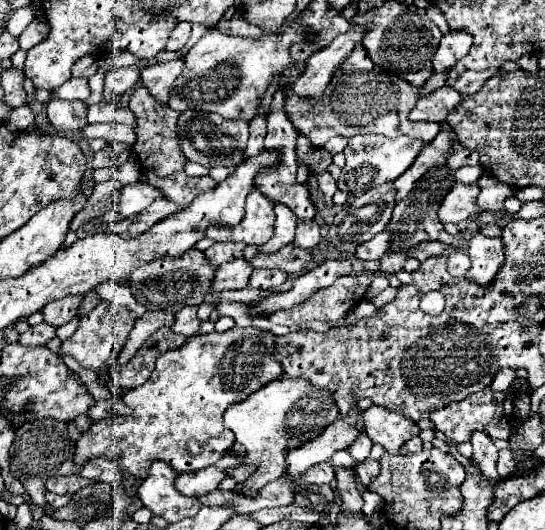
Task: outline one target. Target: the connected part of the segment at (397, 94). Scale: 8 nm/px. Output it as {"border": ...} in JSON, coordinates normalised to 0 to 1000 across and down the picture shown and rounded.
{"border":[[[662,81],[648,89],[648,100],[615,130],[593,183],[585,191],[563,191],[530,175],[523,183],[523,209],[534,232],[541,232],[545,247],[563,255],[578,277],[593,277],[611,255],[648,258],[673,251],[699,251],[710,258],[750,255],[765,258],[776,270],[791,270],[798,255],[809,247],[806,232],[765,228],[754,232],[747,213],[758,206],[761,191],[772,183],[769,168],[758,168],[750,157],[739,157],[732,145],[706,145],[706,134],[692,126],[673,96],[666,96]]]}

